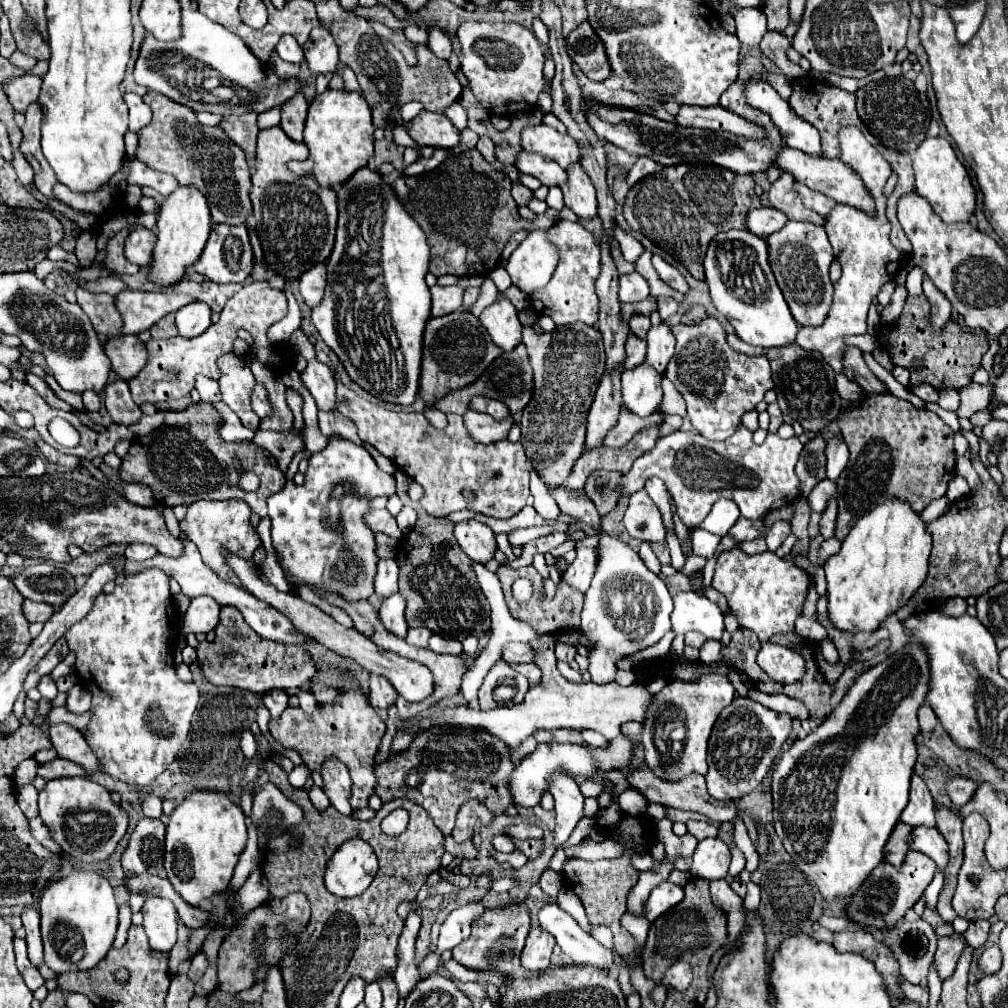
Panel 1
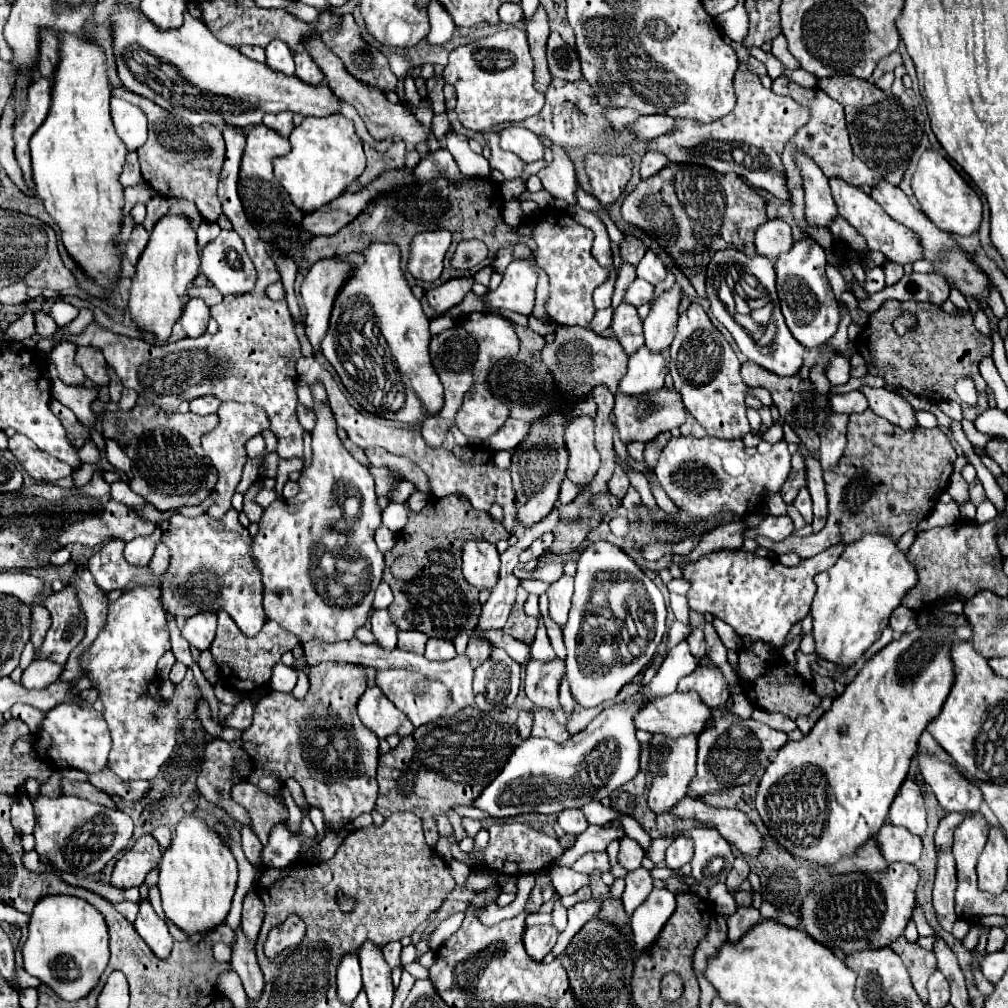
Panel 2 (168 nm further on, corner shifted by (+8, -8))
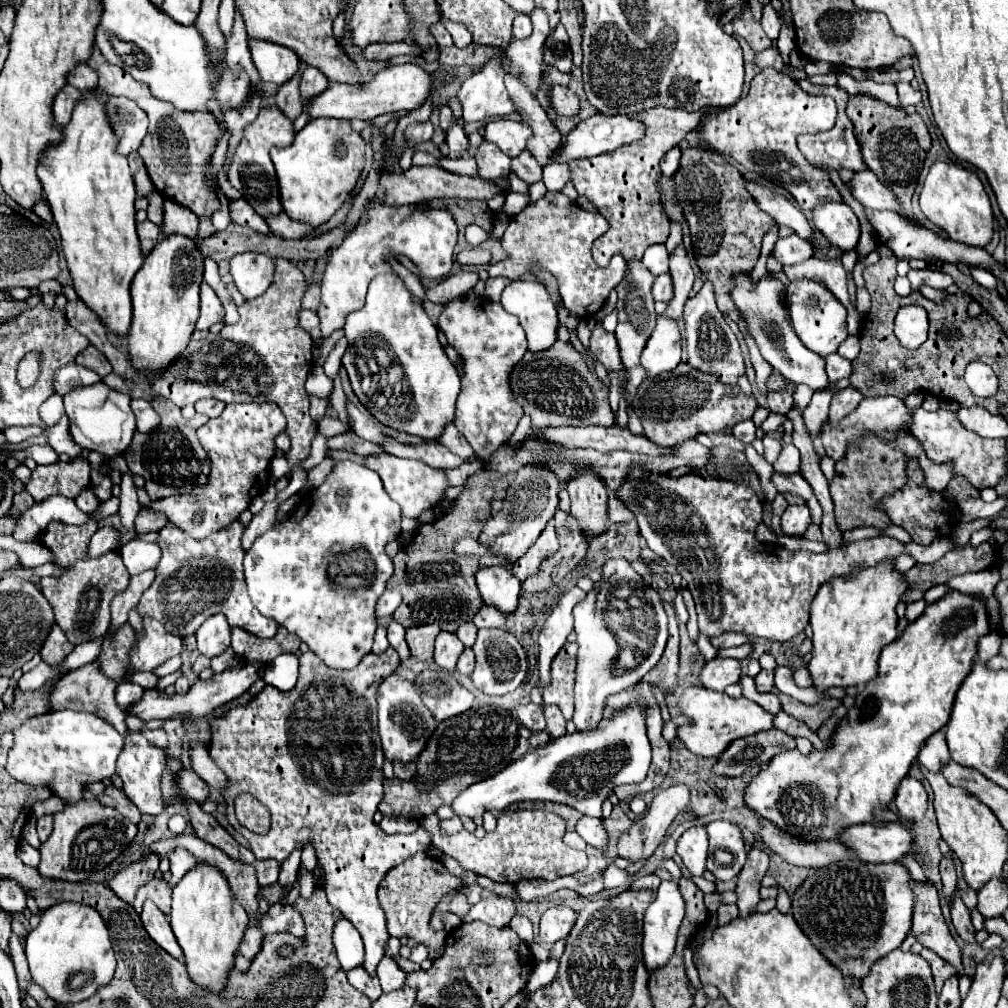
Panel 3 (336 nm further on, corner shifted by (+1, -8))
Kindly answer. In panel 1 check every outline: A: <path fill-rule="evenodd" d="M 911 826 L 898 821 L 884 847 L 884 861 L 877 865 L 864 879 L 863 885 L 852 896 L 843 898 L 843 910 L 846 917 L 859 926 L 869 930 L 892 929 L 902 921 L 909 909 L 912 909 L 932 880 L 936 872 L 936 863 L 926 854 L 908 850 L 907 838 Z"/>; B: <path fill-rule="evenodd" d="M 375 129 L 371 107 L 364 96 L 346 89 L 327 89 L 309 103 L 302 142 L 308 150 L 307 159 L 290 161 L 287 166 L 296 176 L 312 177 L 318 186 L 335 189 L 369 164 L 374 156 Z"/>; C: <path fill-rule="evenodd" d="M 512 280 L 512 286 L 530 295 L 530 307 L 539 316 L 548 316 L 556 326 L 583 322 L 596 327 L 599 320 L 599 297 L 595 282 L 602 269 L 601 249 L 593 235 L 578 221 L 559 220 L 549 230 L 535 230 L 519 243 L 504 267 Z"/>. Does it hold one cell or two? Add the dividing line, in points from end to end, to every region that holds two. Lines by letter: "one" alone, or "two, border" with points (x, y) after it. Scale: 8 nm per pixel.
A: two, border (908, 850), (904, 855), (903, 861), (898, 866), (883, 861)
B: one
C: two, border (548, 230), (547, 240), (557, 250), (558, 261), (545, 285), (530, 295)

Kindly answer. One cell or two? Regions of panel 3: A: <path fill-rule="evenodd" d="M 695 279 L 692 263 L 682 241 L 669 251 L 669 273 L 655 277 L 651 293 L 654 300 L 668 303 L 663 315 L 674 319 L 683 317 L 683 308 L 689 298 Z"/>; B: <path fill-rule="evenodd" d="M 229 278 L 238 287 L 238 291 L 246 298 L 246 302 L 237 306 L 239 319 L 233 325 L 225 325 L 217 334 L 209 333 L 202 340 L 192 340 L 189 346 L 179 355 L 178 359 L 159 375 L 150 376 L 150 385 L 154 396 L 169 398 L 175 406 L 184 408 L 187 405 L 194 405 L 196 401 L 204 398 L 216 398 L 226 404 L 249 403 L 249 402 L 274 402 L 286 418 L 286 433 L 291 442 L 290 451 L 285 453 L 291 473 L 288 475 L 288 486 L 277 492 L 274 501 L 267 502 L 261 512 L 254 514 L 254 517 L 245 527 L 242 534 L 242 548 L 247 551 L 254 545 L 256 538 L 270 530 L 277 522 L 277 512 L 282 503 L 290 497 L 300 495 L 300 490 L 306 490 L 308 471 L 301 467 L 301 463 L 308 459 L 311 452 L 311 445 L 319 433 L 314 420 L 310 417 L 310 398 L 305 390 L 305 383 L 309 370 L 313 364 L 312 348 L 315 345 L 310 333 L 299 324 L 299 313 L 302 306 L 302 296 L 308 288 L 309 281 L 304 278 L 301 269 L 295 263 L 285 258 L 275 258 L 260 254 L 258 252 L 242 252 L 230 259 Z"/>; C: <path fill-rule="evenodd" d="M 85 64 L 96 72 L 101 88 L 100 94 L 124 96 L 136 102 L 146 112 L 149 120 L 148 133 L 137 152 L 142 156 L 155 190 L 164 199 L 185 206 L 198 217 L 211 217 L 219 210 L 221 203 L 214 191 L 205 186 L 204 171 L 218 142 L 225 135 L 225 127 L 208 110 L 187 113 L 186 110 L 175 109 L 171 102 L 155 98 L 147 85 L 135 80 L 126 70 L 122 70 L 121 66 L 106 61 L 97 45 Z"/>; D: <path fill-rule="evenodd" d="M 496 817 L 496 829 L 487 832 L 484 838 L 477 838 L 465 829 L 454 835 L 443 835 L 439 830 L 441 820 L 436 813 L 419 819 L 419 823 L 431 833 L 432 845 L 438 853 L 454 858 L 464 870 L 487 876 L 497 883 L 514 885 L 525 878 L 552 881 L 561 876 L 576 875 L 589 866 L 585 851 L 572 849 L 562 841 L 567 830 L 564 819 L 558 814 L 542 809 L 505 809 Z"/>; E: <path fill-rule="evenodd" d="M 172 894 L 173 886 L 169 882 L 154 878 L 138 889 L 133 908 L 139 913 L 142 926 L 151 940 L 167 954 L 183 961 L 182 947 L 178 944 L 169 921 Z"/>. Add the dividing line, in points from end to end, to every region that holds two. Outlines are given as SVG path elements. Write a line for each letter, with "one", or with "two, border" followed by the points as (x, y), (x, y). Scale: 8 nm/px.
A: two, border (670, 273), (673, 294), (667, 302)
B: two, border (275, 259), (271, 282), (260, 295), (247, 301)
C: one
D: one
E: two, border (140, 913), (142, 904), (149, 899), (168, 915)

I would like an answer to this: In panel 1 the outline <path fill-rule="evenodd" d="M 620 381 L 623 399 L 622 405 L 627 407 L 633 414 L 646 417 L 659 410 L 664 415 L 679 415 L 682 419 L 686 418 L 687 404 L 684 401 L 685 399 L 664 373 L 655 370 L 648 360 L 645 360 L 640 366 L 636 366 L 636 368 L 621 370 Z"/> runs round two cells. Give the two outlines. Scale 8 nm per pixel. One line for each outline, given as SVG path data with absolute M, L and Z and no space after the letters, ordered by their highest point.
M648 360L636 368L621 370L622 405L642 417L658 411L663 400L663 376Z
M665 375L661 381L663 400L661 400L662 402L659 405L659 411L661 411L664 415L679 415L682 419L686 418L687 404L685 403L685 399L681 396L679 390L675 388L675 385L669 379L667 379Z

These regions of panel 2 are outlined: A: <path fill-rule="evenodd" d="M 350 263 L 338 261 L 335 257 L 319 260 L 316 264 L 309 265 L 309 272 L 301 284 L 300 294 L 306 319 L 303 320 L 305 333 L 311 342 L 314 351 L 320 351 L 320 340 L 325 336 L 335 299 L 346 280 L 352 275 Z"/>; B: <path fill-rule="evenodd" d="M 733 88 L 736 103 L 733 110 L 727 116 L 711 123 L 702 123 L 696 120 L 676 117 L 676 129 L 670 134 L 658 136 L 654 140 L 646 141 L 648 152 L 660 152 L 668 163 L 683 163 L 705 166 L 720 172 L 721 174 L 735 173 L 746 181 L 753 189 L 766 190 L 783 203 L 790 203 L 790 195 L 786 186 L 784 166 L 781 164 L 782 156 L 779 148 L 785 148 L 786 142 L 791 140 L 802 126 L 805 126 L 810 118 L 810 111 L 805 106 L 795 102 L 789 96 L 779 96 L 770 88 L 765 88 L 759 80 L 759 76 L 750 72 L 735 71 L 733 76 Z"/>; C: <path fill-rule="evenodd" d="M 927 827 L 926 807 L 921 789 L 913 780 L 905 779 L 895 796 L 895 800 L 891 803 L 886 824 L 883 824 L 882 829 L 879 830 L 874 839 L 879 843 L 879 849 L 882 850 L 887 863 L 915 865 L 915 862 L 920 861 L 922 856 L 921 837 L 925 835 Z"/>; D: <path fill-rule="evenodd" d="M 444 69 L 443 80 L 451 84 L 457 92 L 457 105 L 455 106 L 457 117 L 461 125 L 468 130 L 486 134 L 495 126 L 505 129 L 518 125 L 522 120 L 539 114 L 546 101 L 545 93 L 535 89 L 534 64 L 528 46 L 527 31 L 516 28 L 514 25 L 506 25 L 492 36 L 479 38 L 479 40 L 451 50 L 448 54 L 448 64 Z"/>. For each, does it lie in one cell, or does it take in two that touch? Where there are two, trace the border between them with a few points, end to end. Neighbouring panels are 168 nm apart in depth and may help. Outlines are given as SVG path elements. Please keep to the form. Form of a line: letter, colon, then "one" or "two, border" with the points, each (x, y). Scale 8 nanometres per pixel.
A: one
B: one
C: two, border (887, 822), (905, 827), (920, 837)
D: one

